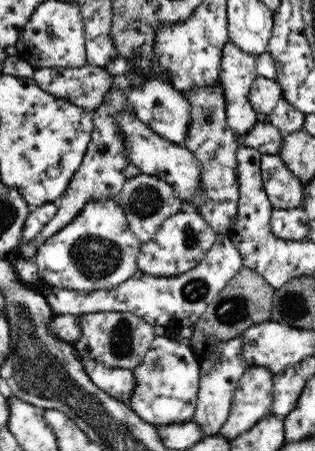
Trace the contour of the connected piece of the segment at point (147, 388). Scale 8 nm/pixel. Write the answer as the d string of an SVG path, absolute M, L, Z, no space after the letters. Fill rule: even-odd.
M170 335L156 336L144 356L144 362L130 370L136 377L136 388L132 398L122 402L134 409L142 420L157 427L190 422L194 418L200 390L200 361L189 345L174 340Z

